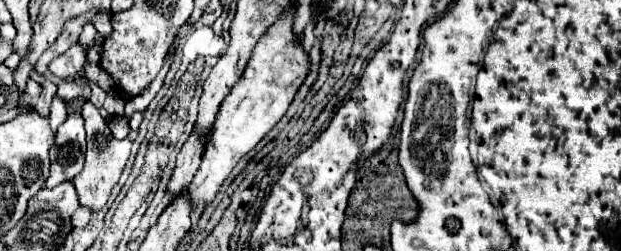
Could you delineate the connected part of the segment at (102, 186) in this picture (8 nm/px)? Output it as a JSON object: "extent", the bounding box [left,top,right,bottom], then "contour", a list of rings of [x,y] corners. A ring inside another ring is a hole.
{"extent":[73,102,131,210],"contour":[[[85,102],[83,104],[83,120],[85,120],[85,132],[87,132],[87,160],[85,160],[85,166],[83,170],[73,178],[73,184],[75,184],[75,190],[79,194],[79,202],[83,206],[89,206],[93,210],[101,210],[105,206],[105,202],[109,200],[109,194],[111,194],[111,188],[115,186],[115,182],[119,180],[121,172],[123,172],[123,166],[129,158],[129,152],[131,152],[131,140],[123,138],[123,140],[115,140],[111,136],[111,130],[107,128],[107,122],[105,118],[99,114],[99,110],[91,104],[91,102]]]}

